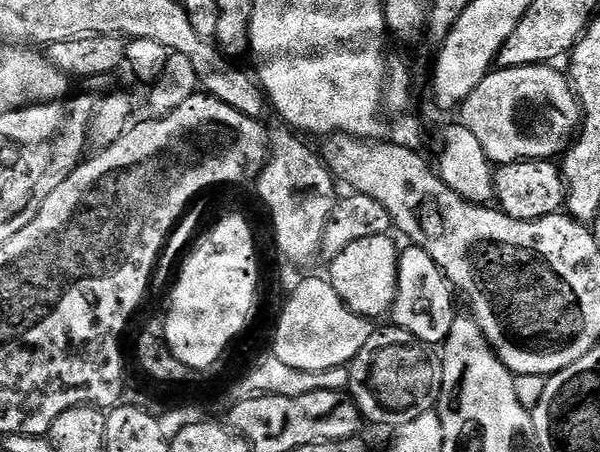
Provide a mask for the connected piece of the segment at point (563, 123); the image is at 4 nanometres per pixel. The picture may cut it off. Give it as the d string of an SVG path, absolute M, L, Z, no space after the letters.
M539 65L536 67L503 67L491 70L490 74L484 77L484 81L480 81L480 85L476 85L476 89L472 89L471 95L462 101L460 106L460 113L462 113L460 121L465 127L472 129L472 134L478 138L480 145L484 145L484 153L491 164L515 163L516 161L524 161L525 159L553 160L555 157L561 156L566 148L573 144L582 122L582 106L578 104L578 97L574 94L574 89L569 78L563 72L561 75L556 68L557 66L554 65Z

